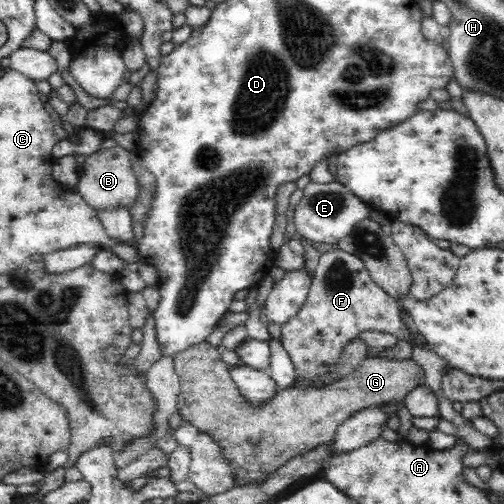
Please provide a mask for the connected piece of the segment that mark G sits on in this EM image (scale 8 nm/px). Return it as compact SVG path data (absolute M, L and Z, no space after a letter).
M206 341L188 347L173 356L175 371L179 380L177 412L182 421L192 423L201 433L210 435L221 446L222 457L233 470L233 486L241 487L248 483L264 482L268 476L283 467L290 459L314 450L321 444L331 442L336 429L352 415L370 406L398 402L416 388L424 384L424 373L412 359L398 361L386 357L369 356L362 364L342 380L314 388L311 386L290 386L277 389L274 396L257 406L250 405L239 394L229 373L229 365L220 359L220 348L212 347Z

